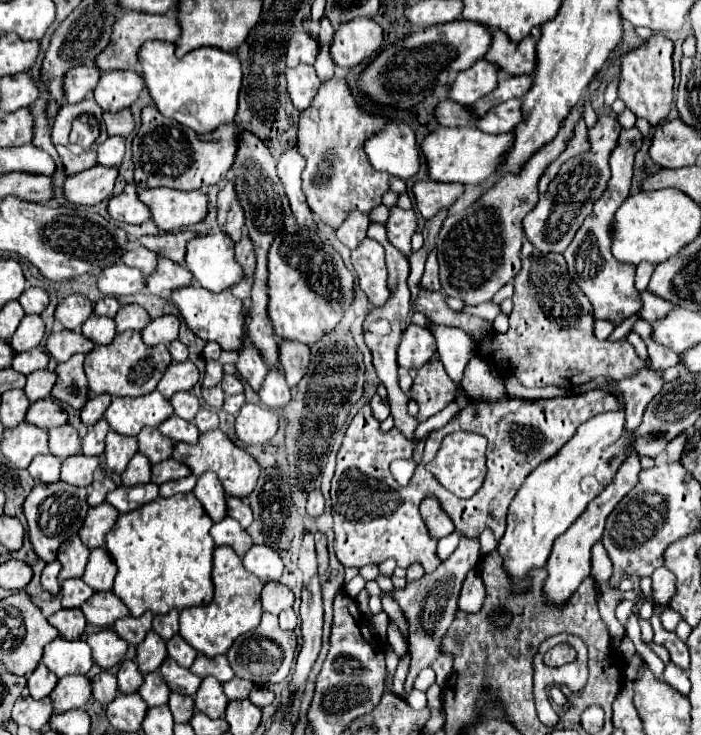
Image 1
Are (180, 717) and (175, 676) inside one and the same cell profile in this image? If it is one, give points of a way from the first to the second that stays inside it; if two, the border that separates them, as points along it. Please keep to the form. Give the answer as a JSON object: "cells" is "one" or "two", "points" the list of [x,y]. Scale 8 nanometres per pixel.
{"cells":"two","points":[[172,692],[181,693],[182,696],[191,696],[192,698],[194,698]]}

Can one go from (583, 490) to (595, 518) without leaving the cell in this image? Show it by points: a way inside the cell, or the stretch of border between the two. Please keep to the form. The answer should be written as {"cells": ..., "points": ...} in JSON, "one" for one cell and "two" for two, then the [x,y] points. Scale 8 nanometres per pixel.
{"cells":"two","points":[[570,529],[571,525],[576,524],[577,519],[588,508],[588,504],[596,500],[604,492],[605,487],[611,484]]}

